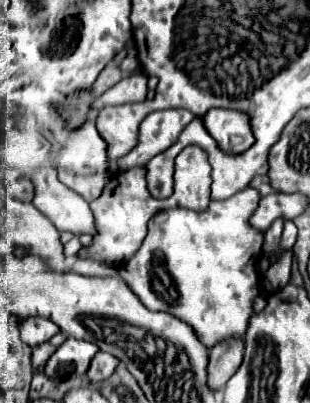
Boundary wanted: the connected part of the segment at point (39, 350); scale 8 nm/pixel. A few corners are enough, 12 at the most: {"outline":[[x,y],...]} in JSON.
{"outline":[[57,333],[31,353],[31,365],[39,371],[41,365],[55,353],[65,337]]}

